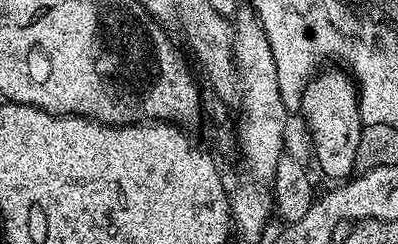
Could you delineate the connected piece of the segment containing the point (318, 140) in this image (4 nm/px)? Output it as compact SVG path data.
M326 68L315 73L314 79L302 93L300 114L306 117L319 168L330 178L349 179L355 173L356 148L360 148L364 125L358 108L358 87L353 77L342 68Z

